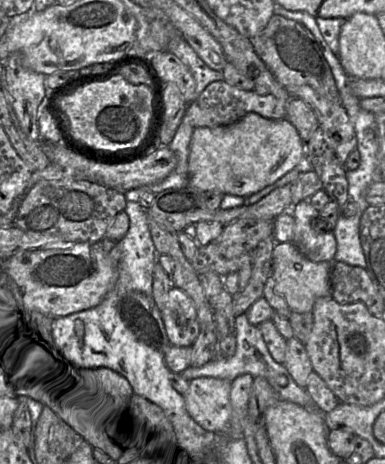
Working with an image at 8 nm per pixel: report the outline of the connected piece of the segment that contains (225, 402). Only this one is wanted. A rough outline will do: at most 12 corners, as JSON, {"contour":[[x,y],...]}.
{"contour":[[189,381],[183,395],[192,419],[221,433],[232,415],[231,383]]}

